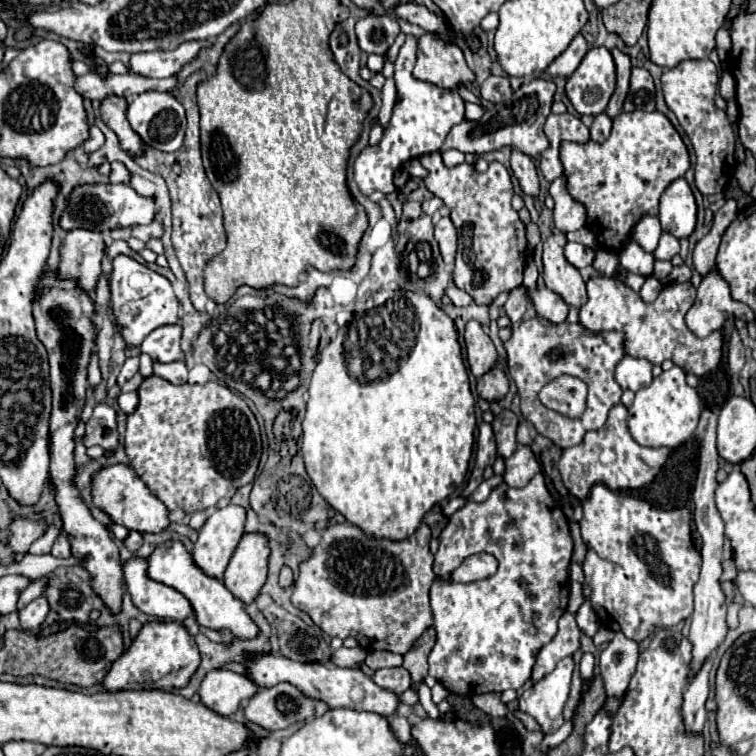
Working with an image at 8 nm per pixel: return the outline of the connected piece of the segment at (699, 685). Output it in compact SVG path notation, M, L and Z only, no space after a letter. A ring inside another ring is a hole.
M711 659L703 663L703 667L695 673L693 681L685 689L685 701L683 701L683 721L689 731L701 731L707 719L705 701L709 697L709 671L711 671Z

